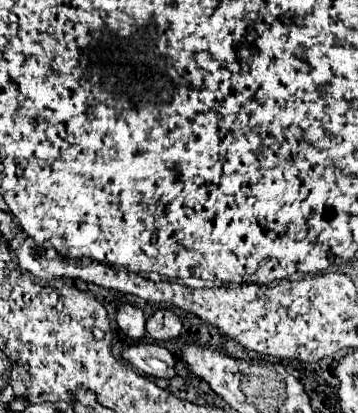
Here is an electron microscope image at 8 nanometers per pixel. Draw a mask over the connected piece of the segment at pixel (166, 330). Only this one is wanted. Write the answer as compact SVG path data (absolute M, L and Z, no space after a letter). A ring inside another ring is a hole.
M159 309L147 319L147 333L155 341L167 341L179 337L183 327L181 319L169 309Z

